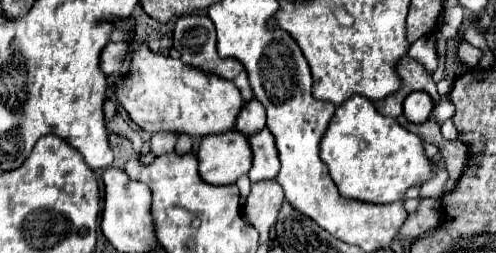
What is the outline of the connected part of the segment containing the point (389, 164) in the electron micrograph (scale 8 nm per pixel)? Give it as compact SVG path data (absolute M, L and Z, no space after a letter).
M358 95L348 99L348 103L336 107L336 115L330 121L326 133L320 141L320 157L328 165L332 181L336 183L340 195L346 199L356 199L356 201L364 201L364 203L400 201L400 199L404 199L404 195L410 187L420 187L436 175L436 163L432 163L428 159L428 155L424 153L422 139L418 139L418 135L400 127L396 119L380 115L370 99L358 97Z

